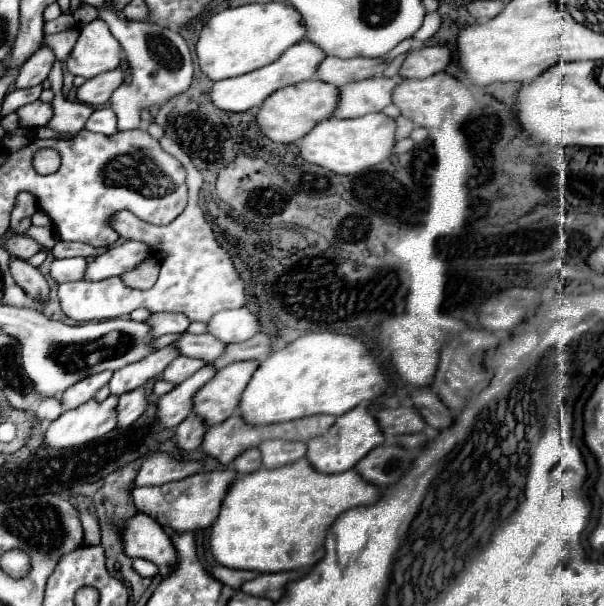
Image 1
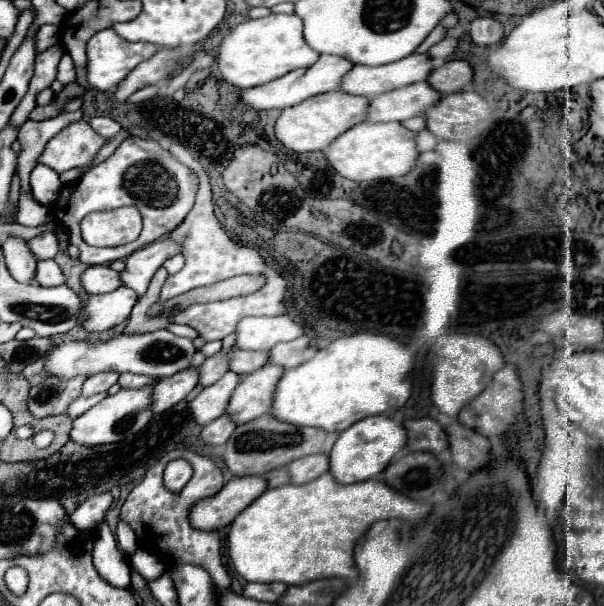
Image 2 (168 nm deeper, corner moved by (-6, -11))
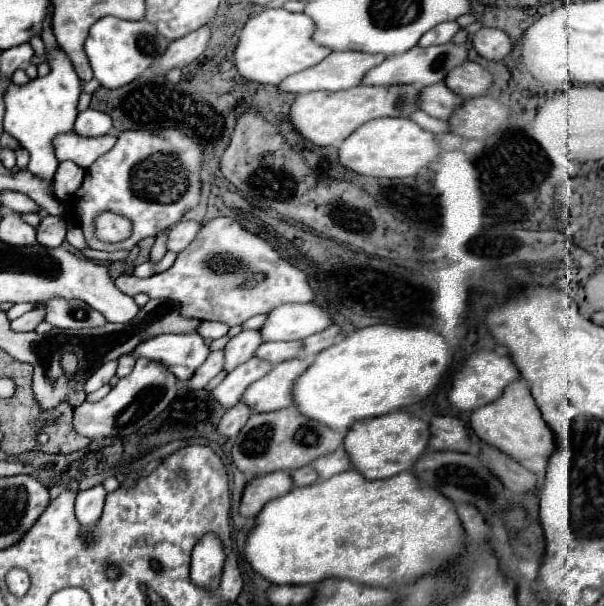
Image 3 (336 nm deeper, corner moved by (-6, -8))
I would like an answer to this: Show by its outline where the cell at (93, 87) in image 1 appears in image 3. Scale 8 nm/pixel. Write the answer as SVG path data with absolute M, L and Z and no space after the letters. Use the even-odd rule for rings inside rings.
M209 24L173 40L169 44L165 56L153 66L153 70L159 68L159 72L165 74L169 68L175 68L175 66L183 68L183 66L191 64L193 60L197 60L207 50L209 40L211 40L211 26Z

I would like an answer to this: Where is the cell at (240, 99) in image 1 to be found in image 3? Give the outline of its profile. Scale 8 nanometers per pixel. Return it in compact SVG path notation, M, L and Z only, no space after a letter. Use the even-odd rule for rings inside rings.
M333 52L321 64L285 78L279 84L279 88L293 94L313 90L329 90L329 92L349 90L353 86L359 86L363 76L383 60L385 56L381 54Z

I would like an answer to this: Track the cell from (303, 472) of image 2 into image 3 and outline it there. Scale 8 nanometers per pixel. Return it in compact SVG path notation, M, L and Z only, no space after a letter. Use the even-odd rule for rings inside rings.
M341 446L341 448L337 448L337 452L331 452L329 456L321 456L321 460L313 462L311 466L317 468L321 480L325 480L325 478L331 478L333 474L349 470L351 468L351 460L349 460L345 448Z

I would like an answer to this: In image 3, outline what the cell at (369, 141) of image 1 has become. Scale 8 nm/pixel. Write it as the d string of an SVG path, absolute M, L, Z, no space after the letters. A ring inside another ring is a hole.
M377 118L359 126L339 148L339 160L345 168L365 176L407 178L441 156L443 148L435 134L419 128L409 118Z

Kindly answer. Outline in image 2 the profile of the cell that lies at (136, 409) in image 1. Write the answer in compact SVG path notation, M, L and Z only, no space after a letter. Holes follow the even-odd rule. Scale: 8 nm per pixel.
M185 369L175 373L173 377L161 379L153 387L151 395L151 411L153 415L161 415L171 409L175 403L185 399L185 395L197 385L197 369Z

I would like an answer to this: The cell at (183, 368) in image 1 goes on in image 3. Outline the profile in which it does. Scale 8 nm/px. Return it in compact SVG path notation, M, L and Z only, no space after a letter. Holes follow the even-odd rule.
M243 330L241 334L233 336L225 346L225 372L231 372L239 364L251 360L261 344L263 338L259 330Z

